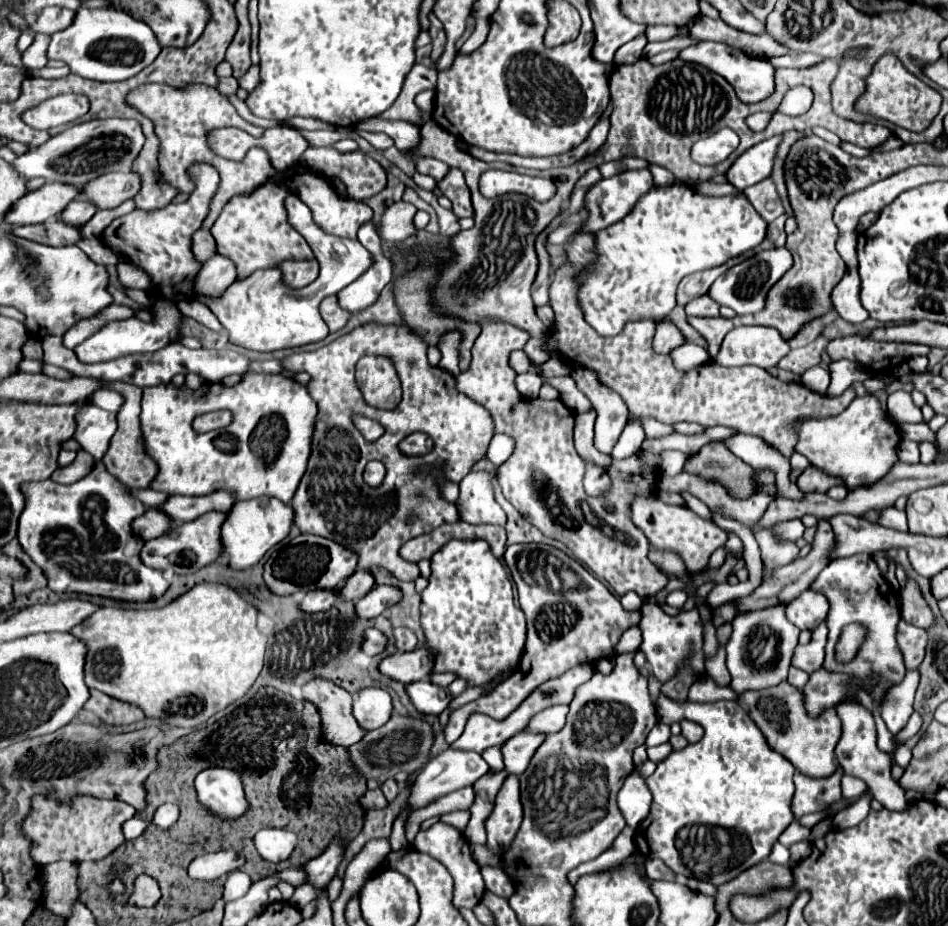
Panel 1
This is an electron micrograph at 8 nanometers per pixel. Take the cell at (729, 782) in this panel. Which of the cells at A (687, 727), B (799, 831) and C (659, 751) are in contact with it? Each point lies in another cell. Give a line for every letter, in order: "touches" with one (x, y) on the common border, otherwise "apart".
A: touches (699, 724)
B: touches (785, 829)
C: touches (664, 758)

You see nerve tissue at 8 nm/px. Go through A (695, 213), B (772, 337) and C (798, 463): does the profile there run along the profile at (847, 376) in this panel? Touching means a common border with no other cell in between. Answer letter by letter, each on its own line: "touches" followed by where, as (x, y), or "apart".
A: apart
B: apart
C: apart

